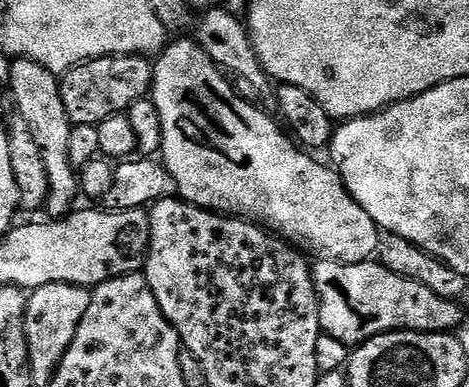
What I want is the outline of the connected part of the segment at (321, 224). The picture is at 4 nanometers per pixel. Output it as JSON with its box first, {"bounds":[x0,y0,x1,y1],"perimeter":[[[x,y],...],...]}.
{"bounds":[151,55,378,264],"perimeter":[[[158,55],[153,64],[151,98],[163,122],[163,146],[159,156],[171,174],[180,199],[197,208],[256,222],[270,233],[287,238],[294,248],[317,260],[363,264],[372,257],[369,256],[372,252],[374,255],[378,251],[377,224],[371,214],[351,198],[344,182],[328,163],[312,160],[309,157],[312,155],[298,147],[276,119],[273,121],[267,113],[260,112],[256,103],[241,98],[230,77],[210,56],[165,55]]]}

